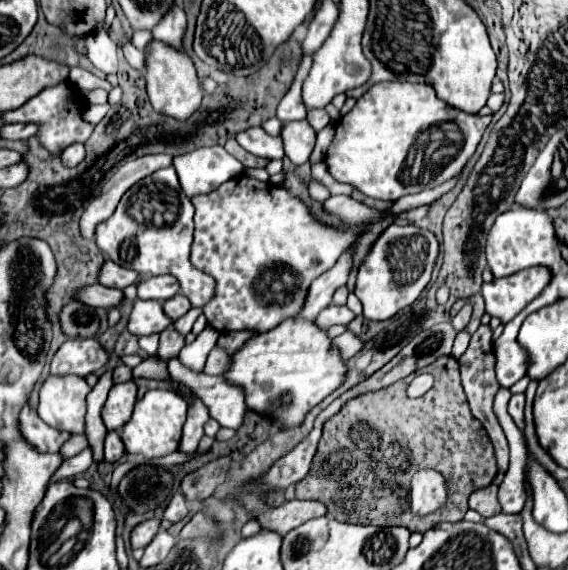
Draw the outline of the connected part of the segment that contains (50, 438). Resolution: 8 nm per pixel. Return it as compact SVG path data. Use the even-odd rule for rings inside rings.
M29 403L23 405L19 413L19 431L21 437L39 453L57 453L61 445L71 437L69 431L47 427L47 423L37 415L37 411L31 409Z

